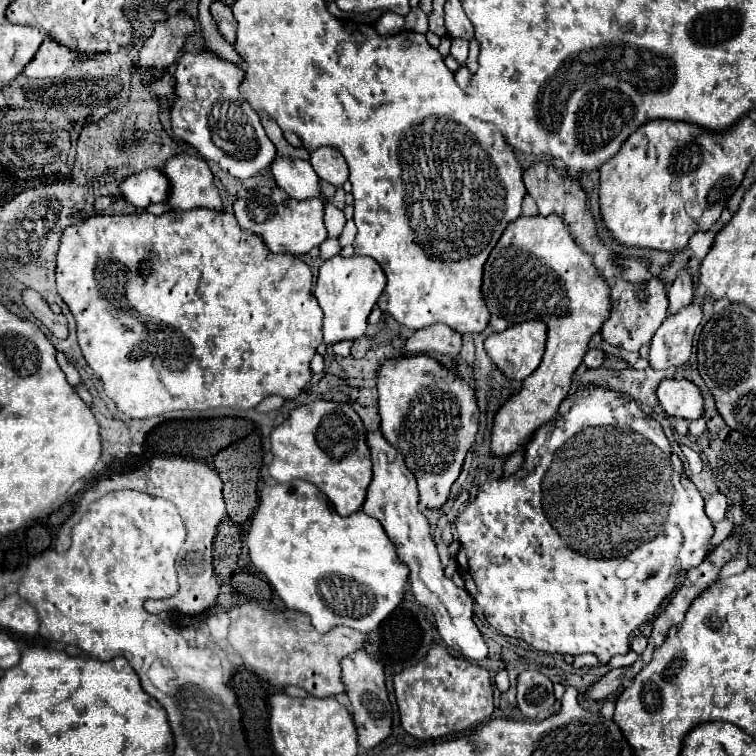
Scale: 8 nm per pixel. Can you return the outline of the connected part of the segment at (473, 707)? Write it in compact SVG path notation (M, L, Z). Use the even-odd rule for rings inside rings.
M432 643L426 657L394 677L394 691L402 729L416 739L438 739L484 723L494 711L492 679L488 669L448 653L442 643Z

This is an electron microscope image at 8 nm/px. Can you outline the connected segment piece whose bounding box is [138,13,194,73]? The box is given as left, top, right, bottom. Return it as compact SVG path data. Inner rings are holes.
M186 13L178 15L168 15L166 21L156 23L154 35L144 43L140 51L140 69L146 73L152 73L154 69L158 71L168 71L176 57L178 51L182 49L184 41L188 35L194 31L194 21Z

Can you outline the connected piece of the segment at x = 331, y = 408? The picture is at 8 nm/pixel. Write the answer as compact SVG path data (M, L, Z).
M318 399L296 407L290 411L288 419L272 431L270 439L274 461L270 463L268 473L278 483L294 479L314 483L342 517L352 515L362 507L366 489L372 481L372 459L366 427L352 405Z

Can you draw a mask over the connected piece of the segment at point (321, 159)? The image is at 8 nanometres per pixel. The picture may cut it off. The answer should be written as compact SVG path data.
M320 147L312 153L310 163L322 181L342 187L348 181L348 165L342 153L334 147Z

